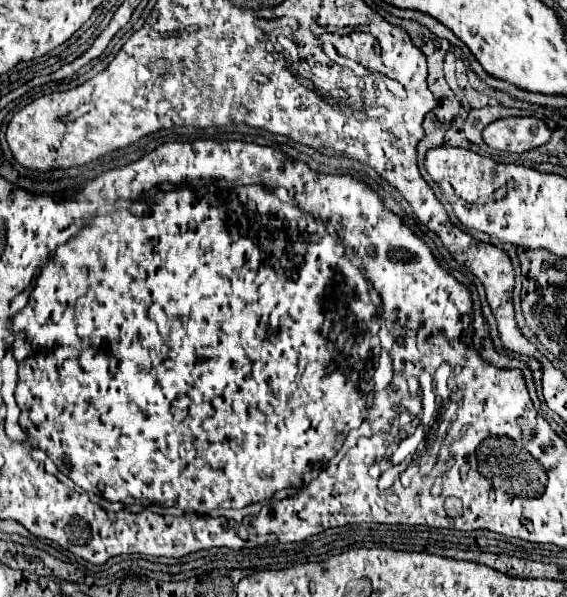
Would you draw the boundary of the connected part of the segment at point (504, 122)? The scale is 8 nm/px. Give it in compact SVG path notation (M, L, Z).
M533 116L501 118L483 130L483 140L489 148L501 152L527 152L549 142L547 124Z

